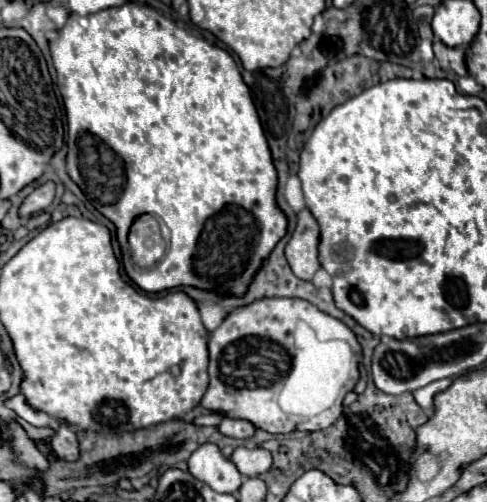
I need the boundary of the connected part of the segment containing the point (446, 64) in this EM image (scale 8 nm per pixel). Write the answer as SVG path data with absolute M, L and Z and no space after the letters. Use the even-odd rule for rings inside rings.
M435 39L433 51L435 51L435 59L443 71L453 71L459 77L467 75L467 67L465 67L465 59L463 59L463 55L465 55L463 47L447 47L445 43Z

